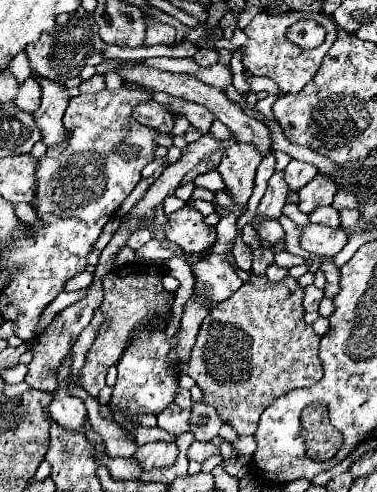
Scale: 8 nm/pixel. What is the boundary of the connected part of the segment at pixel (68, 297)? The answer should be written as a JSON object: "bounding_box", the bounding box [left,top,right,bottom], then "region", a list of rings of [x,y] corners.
{"bounding_box":[38,290,82,328],"region":[[[78,290],[78,292],[70,292],[70,294],[66,294],[66,292],[60,292],[46,308],[44,308],[44,312],[42,312],[42,316],[40,316],[40,322],[38,322],[38,328],[46,328],[50,322],[52,322],[52,318],[60,312],[60,310],[64,310],[66,306],[70,306],[70,302],[74,304],[74,302],[78,302],[78,298],[82,296],[82,290]]]}

